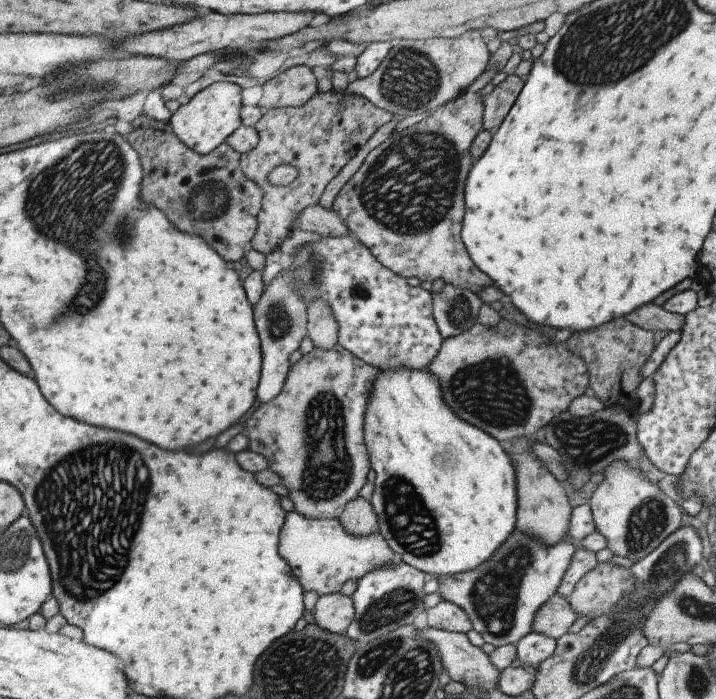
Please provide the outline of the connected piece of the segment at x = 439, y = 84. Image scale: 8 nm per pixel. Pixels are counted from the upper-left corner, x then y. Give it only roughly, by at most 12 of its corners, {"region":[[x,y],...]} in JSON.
{"region":[[476,31],[400,40],[346,92],[424,114],[488,68]]}

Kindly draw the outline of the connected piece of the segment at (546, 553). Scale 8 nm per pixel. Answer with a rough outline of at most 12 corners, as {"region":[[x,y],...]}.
{"region":[[516,528],[437,592],[496,648],[532,632],[575,553]]}

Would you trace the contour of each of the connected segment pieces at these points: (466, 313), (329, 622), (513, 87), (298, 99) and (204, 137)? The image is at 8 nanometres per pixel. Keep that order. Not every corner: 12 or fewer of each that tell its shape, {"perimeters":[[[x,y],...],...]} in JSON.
{"perimeters":[[[445,284],[433,294],[443,338],[470,330],[482,304],[475,292]],[[320,595],[313,609],[322,630],[344,634],[355,615],[350,597]],[[508,75],[484,96],[484,131],[493,132],[514,106],[524,83]],[[297,65],[269,79],[265,112],[306,104],[318,92],[310,68]],[[220,81],[180,105],[168,122],[198,154],[241,125],[241,92]]]}

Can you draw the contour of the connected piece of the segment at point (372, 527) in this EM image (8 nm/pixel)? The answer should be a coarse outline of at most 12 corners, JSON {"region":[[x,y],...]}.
{"region":[[358,496],[339,516],[356,536],[378,531],[371,501]]}

